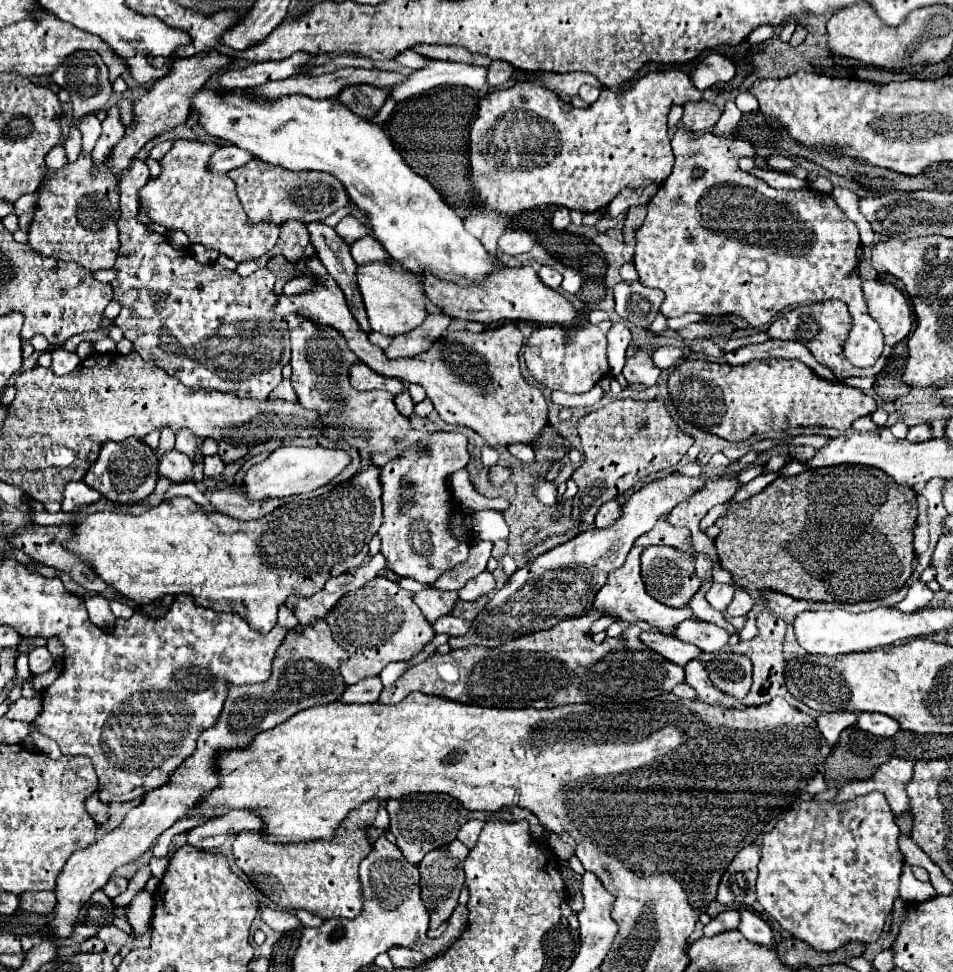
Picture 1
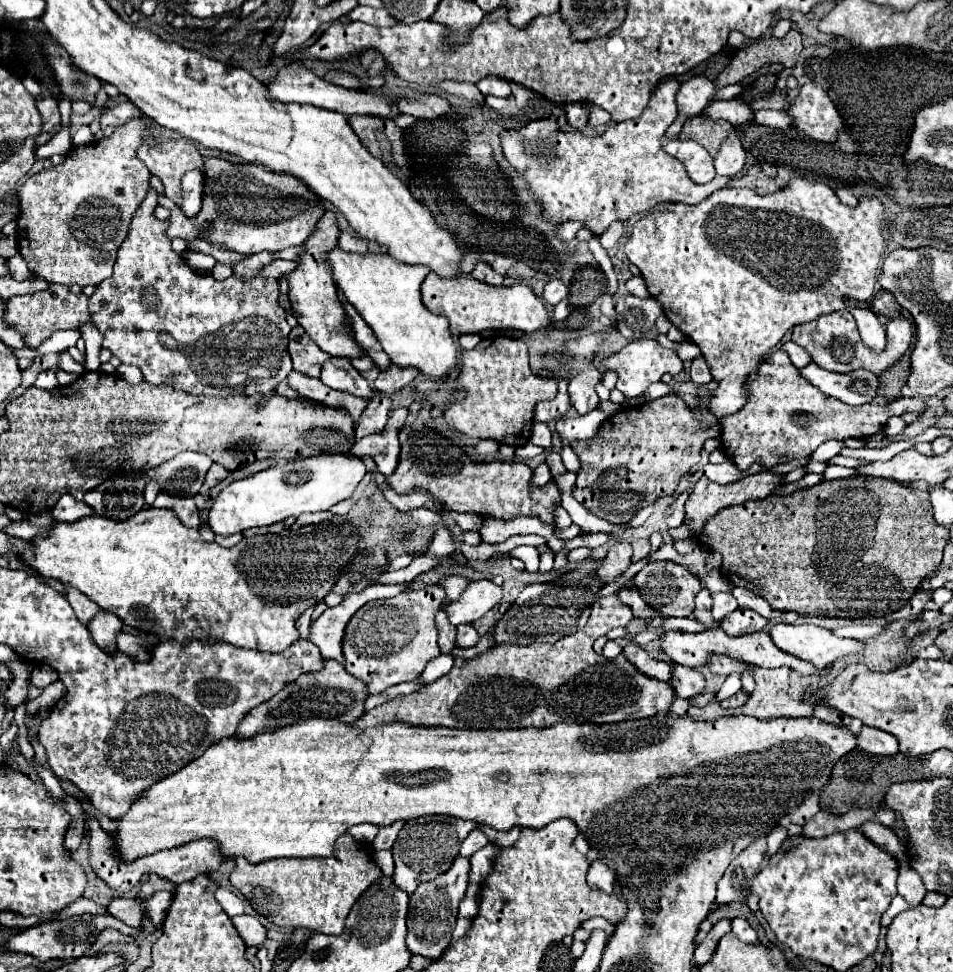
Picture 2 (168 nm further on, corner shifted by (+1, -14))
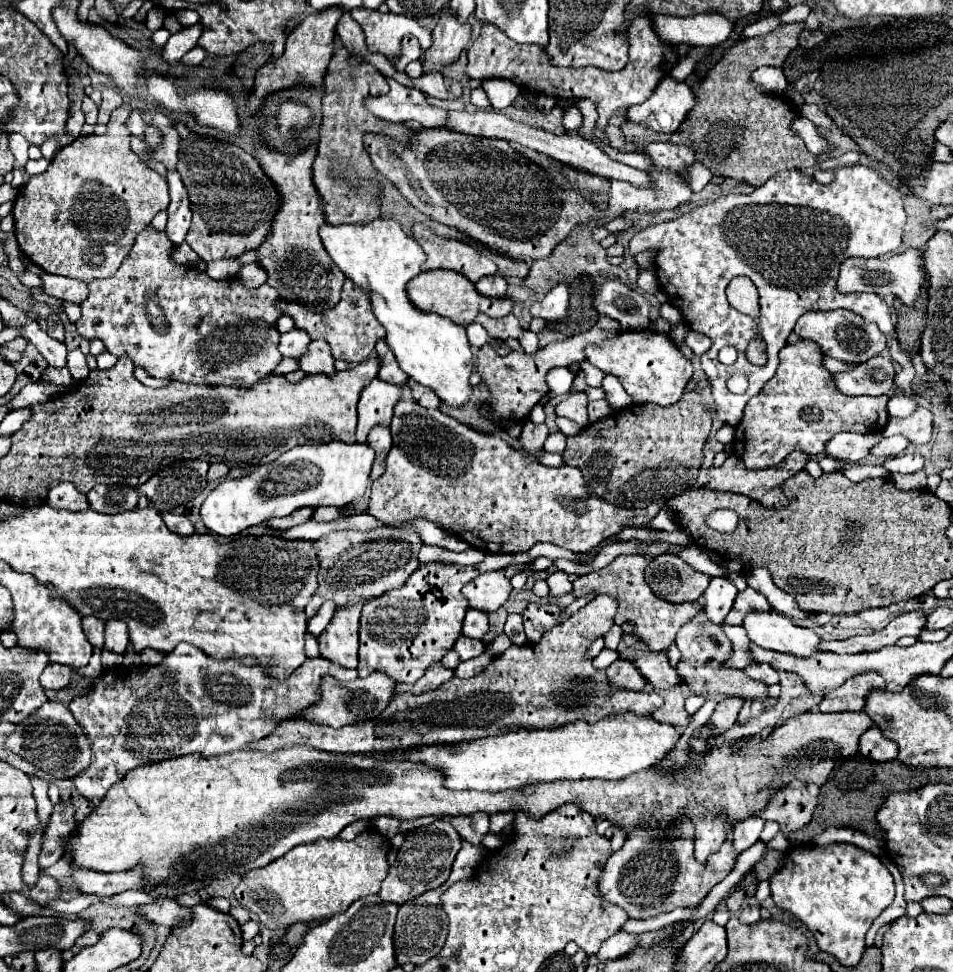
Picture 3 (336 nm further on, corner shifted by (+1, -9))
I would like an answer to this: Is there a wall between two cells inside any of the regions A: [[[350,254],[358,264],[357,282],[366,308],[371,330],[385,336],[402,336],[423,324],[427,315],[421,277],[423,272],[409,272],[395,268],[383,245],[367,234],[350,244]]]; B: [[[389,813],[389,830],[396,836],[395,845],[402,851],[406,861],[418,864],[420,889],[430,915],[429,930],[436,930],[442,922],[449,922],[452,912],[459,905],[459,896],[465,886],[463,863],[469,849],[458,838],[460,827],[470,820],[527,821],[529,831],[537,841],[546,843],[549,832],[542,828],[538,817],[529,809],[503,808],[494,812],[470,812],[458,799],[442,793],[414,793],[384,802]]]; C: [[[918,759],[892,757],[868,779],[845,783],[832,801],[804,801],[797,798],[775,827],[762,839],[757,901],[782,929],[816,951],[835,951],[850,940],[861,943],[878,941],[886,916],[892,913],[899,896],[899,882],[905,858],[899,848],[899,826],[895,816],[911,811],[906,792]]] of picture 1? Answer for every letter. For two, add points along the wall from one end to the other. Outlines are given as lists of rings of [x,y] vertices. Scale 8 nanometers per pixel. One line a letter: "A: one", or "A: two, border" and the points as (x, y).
A: two, border (389, 261), (374, 261), (358, 266)
B: two, border (456, 838), (440, 847), (432, 848), (419, 861), (419, 864)
C: two, border (833, 801), (845, 801), (877, 790), (887, 800), (887, 804), (894, 816)

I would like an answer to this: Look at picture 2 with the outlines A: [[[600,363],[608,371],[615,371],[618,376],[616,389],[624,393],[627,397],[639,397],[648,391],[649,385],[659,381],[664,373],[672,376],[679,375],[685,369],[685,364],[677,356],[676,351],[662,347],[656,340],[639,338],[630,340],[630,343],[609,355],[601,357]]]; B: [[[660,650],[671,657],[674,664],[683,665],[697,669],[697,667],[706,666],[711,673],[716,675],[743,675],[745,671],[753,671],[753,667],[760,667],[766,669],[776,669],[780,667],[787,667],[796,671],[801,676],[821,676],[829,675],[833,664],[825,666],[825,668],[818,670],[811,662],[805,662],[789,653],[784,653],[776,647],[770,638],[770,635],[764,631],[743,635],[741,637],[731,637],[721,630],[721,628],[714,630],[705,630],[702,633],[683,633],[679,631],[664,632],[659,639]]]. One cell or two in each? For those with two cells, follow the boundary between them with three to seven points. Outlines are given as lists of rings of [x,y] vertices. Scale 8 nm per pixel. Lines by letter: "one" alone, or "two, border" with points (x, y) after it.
A: one
B: two, border (706, 666), (707, 660), (714, 654), (732, 657), (744, 663), (749, 663), (752, 667)

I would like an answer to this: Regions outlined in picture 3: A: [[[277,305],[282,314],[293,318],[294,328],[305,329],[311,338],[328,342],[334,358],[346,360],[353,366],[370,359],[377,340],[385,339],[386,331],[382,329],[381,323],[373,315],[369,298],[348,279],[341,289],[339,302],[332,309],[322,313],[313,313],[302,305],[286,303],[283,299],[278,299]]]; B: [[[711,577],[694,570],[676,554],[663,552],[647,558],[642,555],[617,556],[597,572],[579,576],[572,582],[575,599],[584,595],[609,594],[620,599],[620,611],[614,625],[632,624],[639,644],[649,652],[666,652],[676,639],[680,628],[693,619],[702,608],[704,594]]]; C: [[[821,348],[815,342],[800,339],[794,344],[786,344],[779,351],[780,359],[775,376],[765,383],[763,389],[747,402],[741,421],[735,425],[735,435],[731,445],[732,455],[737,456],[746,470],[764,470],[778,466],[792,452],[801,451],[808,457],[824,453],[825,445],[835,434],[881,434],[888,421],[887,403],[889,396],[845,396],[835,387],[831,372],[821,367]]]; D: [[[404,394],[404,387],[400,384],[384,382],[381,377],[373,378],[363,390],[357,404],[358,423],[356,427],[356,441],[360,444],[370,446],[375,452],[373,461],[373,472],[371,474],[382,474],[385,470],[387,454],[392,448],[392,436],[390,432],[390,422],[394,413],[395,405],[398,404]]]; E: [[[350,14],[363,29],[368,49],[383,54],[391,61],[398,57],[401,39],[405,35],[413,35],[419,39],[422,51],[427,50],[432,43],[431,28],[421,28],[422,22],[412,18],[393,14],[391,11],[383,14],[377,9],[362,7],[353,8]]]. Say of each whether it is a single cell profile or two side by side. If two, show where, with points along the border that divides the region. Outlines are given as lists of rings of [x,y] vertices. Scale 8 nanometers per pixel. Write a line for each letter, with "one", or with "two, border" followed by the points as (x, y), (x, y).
A: one
B: two, border (648, 560), (643, 570), (643, 577), (655, 595), (672, 603), (700, 600)
C: one
D: two, border (389, 425), (382, 423), (375, 425), (367, 433), (364, 443)
E: one

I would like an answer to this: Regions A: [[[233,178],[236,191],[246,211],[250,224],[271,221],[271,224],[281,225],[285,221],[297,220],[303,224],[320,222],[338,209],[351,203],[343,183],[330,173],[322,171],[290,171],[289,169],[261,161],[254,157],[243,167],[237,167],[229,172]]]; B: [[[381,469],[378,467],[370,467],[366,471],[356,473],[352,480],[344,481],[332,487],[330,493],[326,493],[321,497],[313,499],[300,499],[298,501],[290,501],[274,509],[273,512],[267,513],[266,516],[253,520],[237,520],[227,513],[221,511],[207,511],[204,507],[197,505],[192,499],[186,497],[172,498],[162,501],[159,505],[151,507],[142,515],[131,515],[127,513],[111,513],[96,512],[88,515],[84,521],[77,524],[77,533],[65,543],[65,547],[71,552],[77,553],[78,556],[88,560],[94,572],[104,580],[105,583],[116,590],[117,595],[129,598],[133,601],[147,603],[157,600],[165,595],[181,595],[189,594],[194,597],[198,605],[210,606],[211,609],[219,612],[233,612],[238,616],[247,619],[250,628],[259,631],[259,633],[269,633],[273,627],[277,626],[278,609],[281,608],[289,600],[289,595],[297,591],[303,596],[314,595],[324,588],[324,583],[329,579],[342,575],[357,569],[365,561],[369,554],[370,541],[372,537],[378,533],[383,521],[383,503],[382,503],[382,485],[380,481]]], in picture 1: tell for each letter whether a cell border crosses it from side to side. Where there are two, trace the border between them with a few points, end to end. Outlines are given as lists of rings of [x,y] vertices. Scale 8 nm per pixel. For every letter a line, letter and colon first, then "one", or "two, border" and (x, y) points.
A: one
B: one

